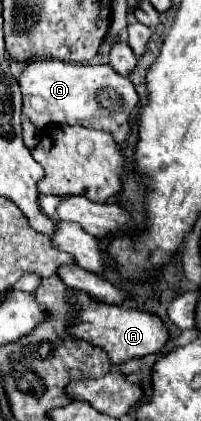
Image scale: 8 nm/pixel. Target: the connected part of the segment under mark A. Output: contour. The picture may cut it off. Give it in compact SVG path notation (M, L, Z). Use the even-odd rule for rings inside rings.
M80 291L74 293L74 301L80 307L80 317L68 327L70 335L106 349L112 365L122 365L124 361L158 353L170 341L166 323L154 313L148 313L142 309L126 309L120 305L100 303Z

